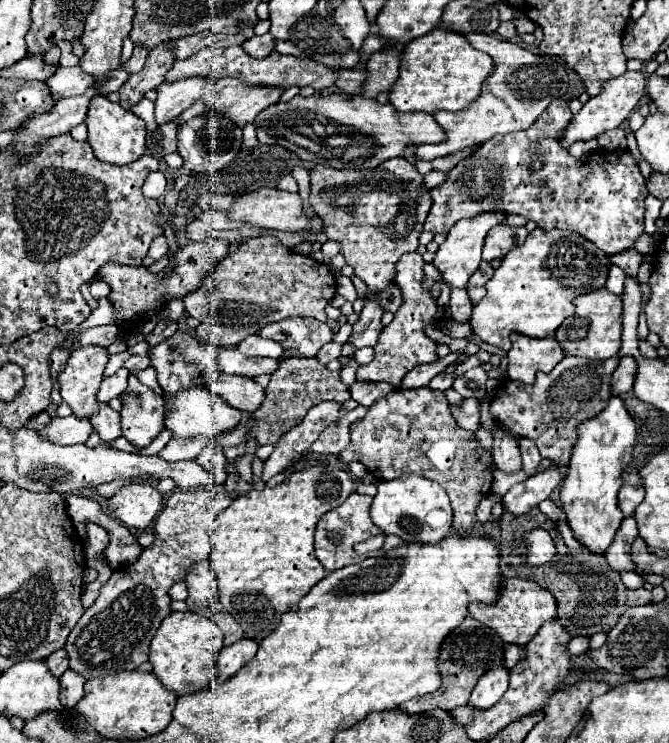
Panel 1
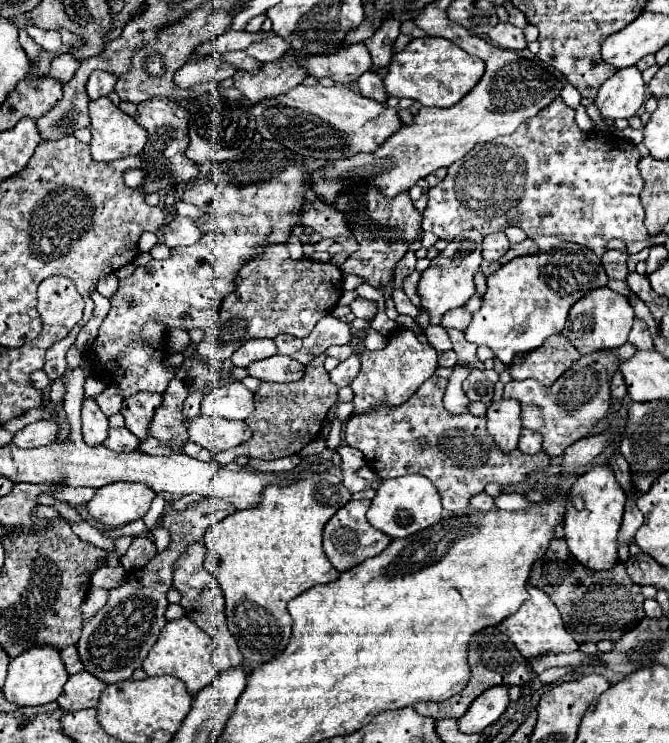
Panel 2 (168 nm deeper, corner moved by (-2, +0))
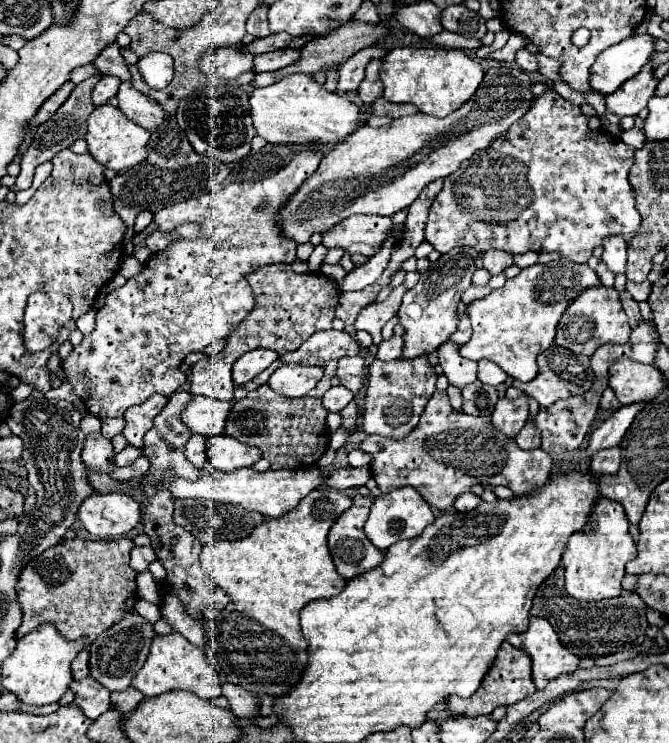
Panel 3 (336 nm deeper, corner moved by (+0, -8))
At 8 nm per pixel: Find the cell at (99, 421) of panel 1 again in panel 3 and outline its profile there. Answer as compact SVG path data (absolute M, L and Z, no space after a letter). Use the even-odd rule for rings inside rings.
M125 446L119 454L115 454L113 464L115 466L129 466L133 460L137 460L137 456L141 456L141 450L135 446Z

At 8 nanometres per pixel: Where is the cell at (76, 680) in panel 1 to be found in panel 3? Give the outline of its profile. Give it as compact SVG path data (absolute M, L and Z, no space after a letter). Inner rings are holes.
M87 676L85 680L73 680L69 690L75 694L73 704L83 710L83 714L91 720L101 716L111 708L109 690L105 690L95 678Z

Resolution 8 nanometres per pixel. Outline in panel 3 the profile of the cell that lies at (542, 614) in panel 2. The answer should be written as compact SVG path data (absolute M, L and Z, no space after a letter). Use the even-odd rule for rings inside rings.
M531 616L529 628L519 634L509 634L507 642L531 656L537 690L545 688L549 680L577 670L579 658L559 642L559 636L545 618Z

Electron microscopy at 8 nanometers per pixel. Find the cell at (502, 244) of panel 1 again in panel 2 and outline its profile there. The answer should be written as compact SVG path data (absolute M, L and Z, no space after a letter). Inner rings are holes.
M495 232L483 238L483 258L485 260L499 260L509 250L509 240L503 232Z

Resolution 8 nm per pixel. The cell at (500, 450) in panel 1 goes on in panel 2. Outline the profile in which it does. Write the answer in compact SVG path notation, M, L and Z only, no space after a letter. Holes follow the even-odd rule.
M497 400L487 408L487 430L503 452L517 448L521 432L521 404L517 400Z

